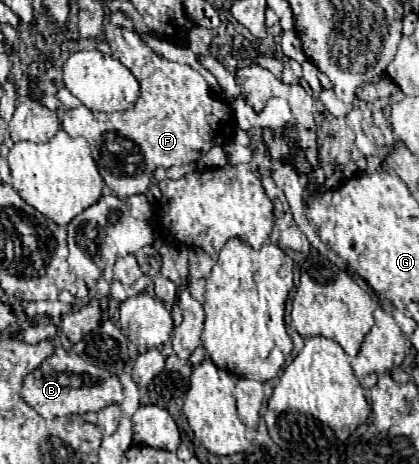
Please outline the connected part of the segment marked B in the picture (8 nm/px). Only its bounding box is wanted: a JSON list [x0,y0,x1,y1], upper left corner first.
[22,348,124,420]

